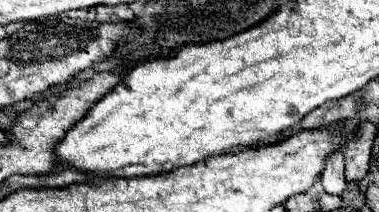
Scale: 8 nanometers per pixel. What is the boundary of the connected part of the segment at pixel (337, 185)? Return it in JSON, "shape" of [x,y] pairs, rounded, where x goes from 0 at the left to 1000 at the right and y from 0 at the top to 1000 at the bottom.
{"shape":[[[902,708],[876,726],[871,755],[860,764],[860,792],[850,821],[850,877],[855,877],[855,906],[865,906],[865,915],[897,925],[908,906],[913,849],[908,849],[908,726],[902,726]]]}

